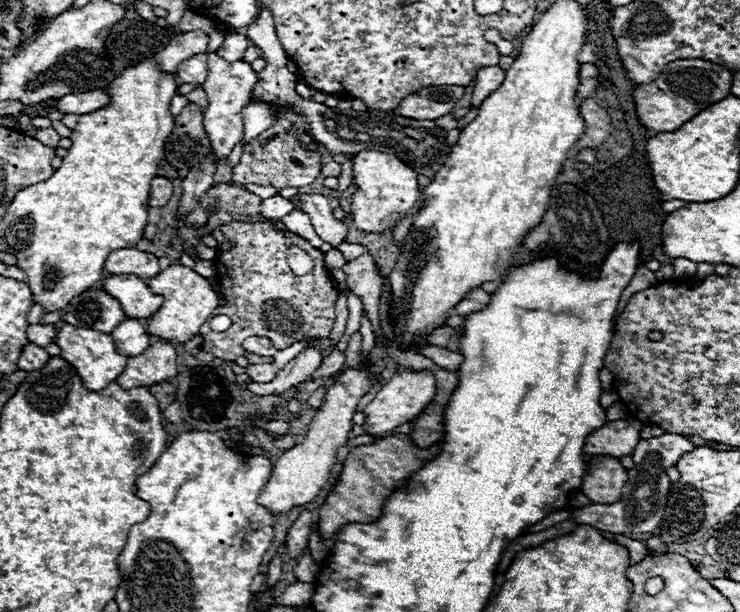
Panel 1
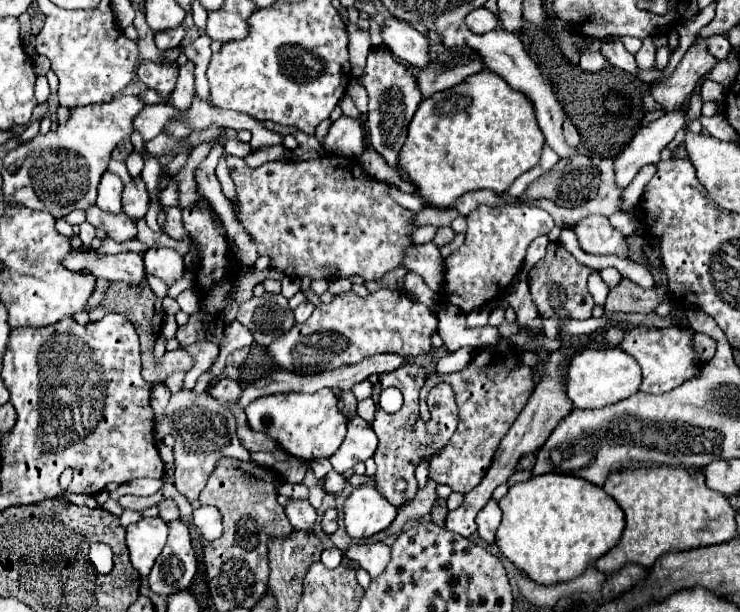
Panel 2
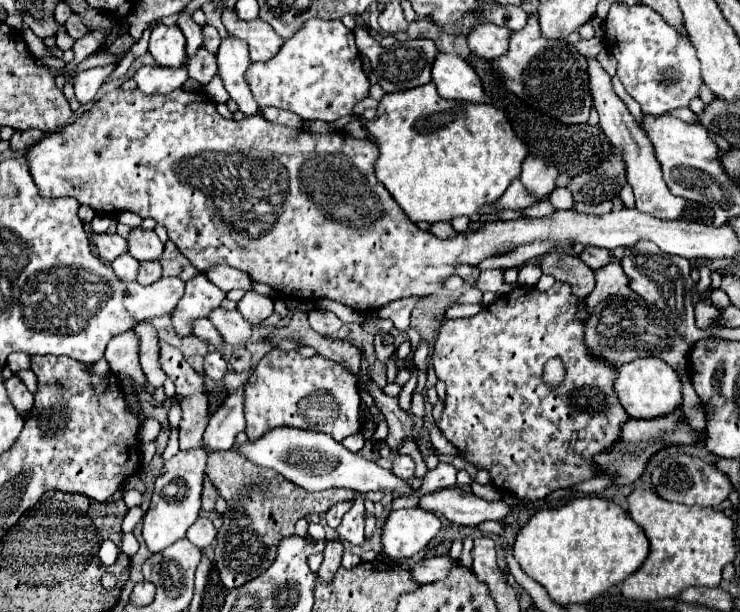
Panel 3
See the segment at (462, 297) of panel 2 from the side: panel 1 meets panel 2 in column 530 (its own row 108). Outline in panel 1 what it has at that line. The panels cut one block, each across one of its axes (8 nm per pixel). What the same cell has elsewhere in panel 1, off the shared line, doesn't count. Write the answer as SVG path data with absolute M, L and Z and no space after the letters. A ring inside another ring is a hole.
M206 52L208 56L208 76L202 82L202 88L208 94L208 108L204 110L204 130L212 142L214 154L220 158L228 158L234 144L244 136L244 122L240 110L252 100L252 86L256 84L258 74L250 68L248 62L228 62L214 52Z

